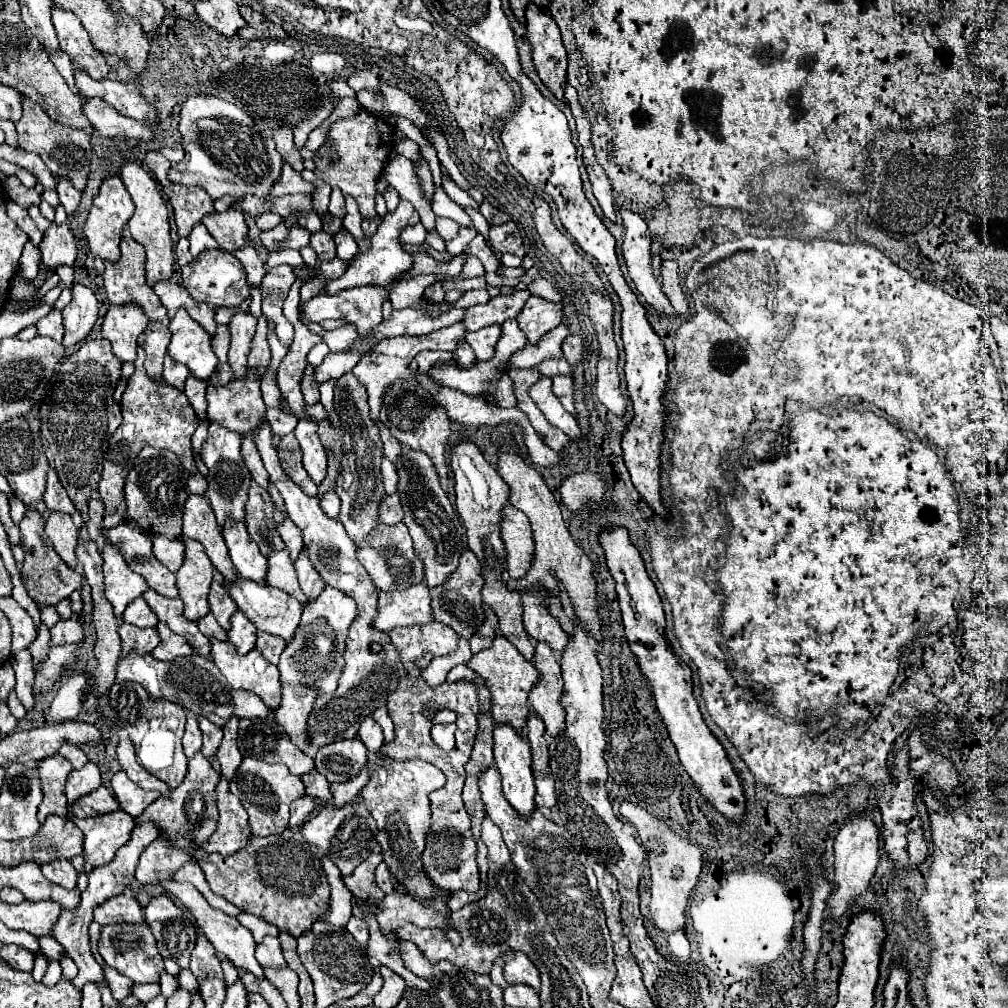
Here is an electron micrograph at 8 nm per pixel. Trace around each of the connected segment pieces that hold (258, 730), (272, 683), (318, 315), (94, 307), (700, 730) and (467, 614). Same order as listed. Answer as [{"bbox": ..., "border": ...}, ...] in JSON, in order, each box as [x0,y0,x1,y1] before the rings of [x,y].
[{"bbox":[238,716,314,776],"border":[[[274,716],[240,720],[238,748],[242,756],[268,764],[284,764],[294,776],[302,776],[314,768],[314,760],[290,744],[288,734],[276,724]]]},{"bbox":[210,640,282,710],"border":[[[210,640],[212,644],[212,660],[214,664],[220,668],[220,672],[224,674],[224,678],[228,680],[228,684],[234,688],[234,690],[250,690],[254,694],[258,694],[264,704],[272,710],[276,710],[276,706],[280,706],[280,690],[282,690],[282,684],[280,684],[280,678],[278,678],[278,668],[274,664],[270,664],[256,648],[250,650],[248,654],[240,656],[236,652],[233,644],[230,642],[220,642],[220,640]]]},{"bbox":[304,280,398,338],"border":[[[394,280],[388,286],[362,286],[362,288],[352,288],[352,290],[344,290],[340,294],[328,296],[314,296],[310,302],[304,304],[304,318],[310,322],[322,322],[324,318],[344,318],[348,322],[352,322],[360,336],[370,338],[374,334],[374,328],[382,322],[382,302],[388,298],[390,288],[396,284],[398,280]]]},{"bbox":[62,284,98,348],"border":[[[74,284],[72,302],[62,310],[62,316],[64,316],[62,344],[68,348],[86,338],[98,318],[98,300],[94,292],[82,284]]]},{"bbox":[600,528,744,822],"border":[[[614,528],[600,534],[600,544],[606,554],[606,564],[610,574],[616,580],[616,592],[620,600],[622,620],[626,628],[626,638],[632,648],[632,652],[638,658],[638,666],[642,676],[650,682],[652,696],[658,708],[658,714],[670,734],[670,740],[674,742],[680,762],[686,768],[686,772],[692,776],[696,786],[700,788],[702,796],[716,806],[722,814],[732,818],[734,822],[740,822],[744,816],[744,792],[738,776],[732,770],[732,764],[722,748],[722,744],[716,740],[716,736],[708,730],[704,724],[704,718],[698,710],[698,702],[692,696],[692,672],[686,662],[682,662],[666,642],[664,630],[666,630],[666,618],[662,610],[660,596],[656,592],[654,582],[648,578],[644,562],[638,554],[638,550],[628,540],[626,528]]]},{"bbox":[430,550,484,638],"border":[[[468,550],[462,554],[460,558],[460,566],[456,570],[456,574],[450,576],[450,580],[436,590],[430,590],[432,594],[432,610],[434,610],[434,620],[450,626],[460,638],[472,638],[472,634],[476,634],[478,626],[484,622],[484,610],[482,610],[482,596],[480,590],[484,586],[484,578],[482,578],[482,564],[478,562],[478,558]]]}]

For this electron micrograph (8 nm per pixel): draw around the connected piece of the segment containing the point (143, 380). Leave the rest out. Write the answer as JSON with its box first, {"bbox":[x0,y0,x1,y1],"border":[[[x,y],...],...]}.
{"bbox":[98,346,198,530],"border":[[[138,346],[138,358],[134,362],[136,370],[130,376],[128,388],[120,400],[124,422],[122,422],[122,426],[118,426],[118,430],[110,438],[110,452],[104,458],[102,480],[98,484],[100,486],[98,492],[106,506],[106,510],[104,510],[104,528],[106,530],[126,522],[126,518],[128,518],[126,502],[124,502],[124,480],[126,480],[126,474],[132,470],[132,460],[144,446],[172,450],[182,460],[186,470],[194,472],[194,456],[192,456],[192,444],[190,444],[190,438],[198,426],[194,408],[188,402],[184,392],[174,390],[174,386],[168,386],[168,382],[164,382],[164,380],[148,378],[146,370],[144,370],[144,358],[146,358],[144,348]]]}

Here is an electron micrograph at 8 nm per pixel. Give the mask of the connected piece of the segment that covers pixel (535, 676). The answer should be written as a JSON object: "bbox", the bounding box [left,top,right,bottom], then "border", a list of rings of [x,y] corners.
{"bbox":[468,636,540,734],"border":[[[496,636],[494,644],[488,650],[474,654],[468,666],[474,668],[482,678],[486,678],[486,686],[492,694],[492,722],[510,724],[516,732],[522,734],[530,714],[526,700],[536,682],[540,682],[540,672],[528,660],[524,660],[524,656],[502,636]]]}

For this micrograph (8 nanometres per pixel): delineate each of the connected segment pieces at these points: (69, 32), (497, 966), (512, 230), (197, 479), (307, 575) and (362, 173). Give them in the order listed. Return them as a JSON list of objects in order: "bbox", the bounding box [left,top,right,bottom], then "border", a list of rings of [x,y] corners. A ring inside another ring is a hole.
[{"bbox":[52,6,110,80],"border":[[[52,6],[52,24],[58,34],[60,50],[64,50],[72,58],[72,62],[84,68],[94,80],[106,78],[110,66],[106,64],[102,52],[92,46],[80,20],[72,12],[64,12],[62,8]]]},{"bbox":[489,948,514,989],"border":[[[508,948],[500,958],[496,958],[496,962],[492,964],[492,968],[489,973],[490,978],[492,978],[492,980],[496,982],[496,985],[500,986],[502,989],[509,986],[509,983],[504,980],[504,970],[502,970],[502,968],[504,968],[504,958],[506,958],[508,954],[514,954],[514,952],[512,952],[512,948]]]},{"bbox":[490,221,526,256],"border":[[[513,221],[502,225],[491,225],[490,242],[500,252],[510,252],[516,256],[526,256],[522,236]]]},{"bbox":[188,470,206,496],"border":[[[198,470],[188,478],[188,492],[192,492],[192,494],[202,494],[202,496],[204,496],[204,492],[206,492],[206,480],[202,478],[202,474],[200,474]]]},{"bbox":[294,552,326,602],"border":[[[302,552],[302,554],[298,556],[298,560],[294,562],[294,566],[296,566],[296,570],[298,570],[298,580],[300,580],[302,592],[310,598],[310,602],[316,600],[316,598],[318,598],[316,594],[320,594],[320,590],[326,588],[326,582],[320,578],[320,574],[316,572],[316,568],[312,566],[308,554]]]},{"bbox":[314,108,394,220],"border":[[[364,108],[358,110],[356,116],[352,118],[340,118],[336,120],[326,136],[326,142],[316,150],[316,170],[314,174],[330,184],[332,188],[340,188],[344,196],[352,196],[362,212],[362,218],[372,220],[376,218],[374,210],[374,196],[376,196],[376,180],[380,178],[384,164],[388,160],[388,154],[394,146],[394,128],[384,122],[382,116],[376,116]],[[332,154],[338,158],[332,160]]]}]

